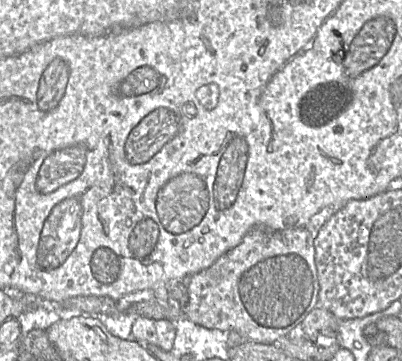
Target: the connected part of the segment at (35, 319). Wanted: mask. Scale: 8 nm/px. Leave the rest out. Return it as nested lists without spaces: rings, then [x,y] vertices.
[[[60,306],[55,310],[46,310],[43,307],[28,308],[16,319],[21,327],[21,335],[28,333],[30,330],[41,329],[47,330],[51,325],[73,317],[85,315],[80,310],[65,308]]]

